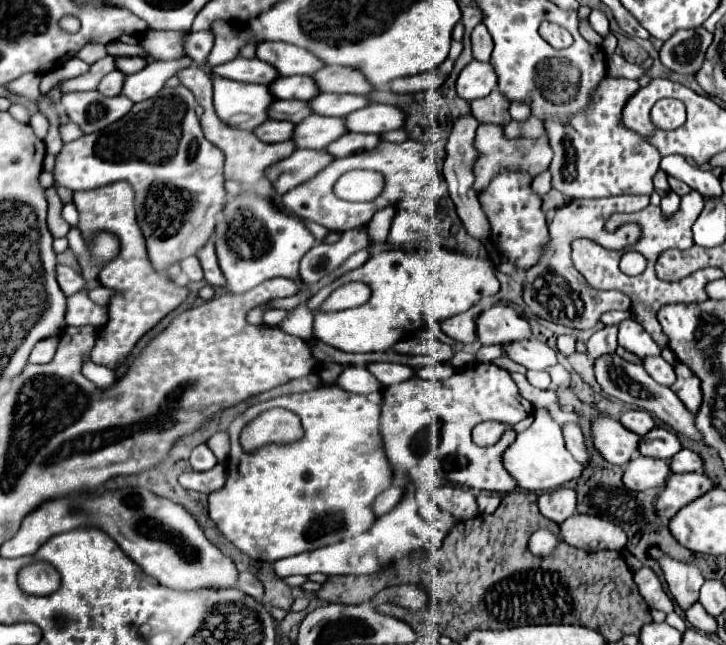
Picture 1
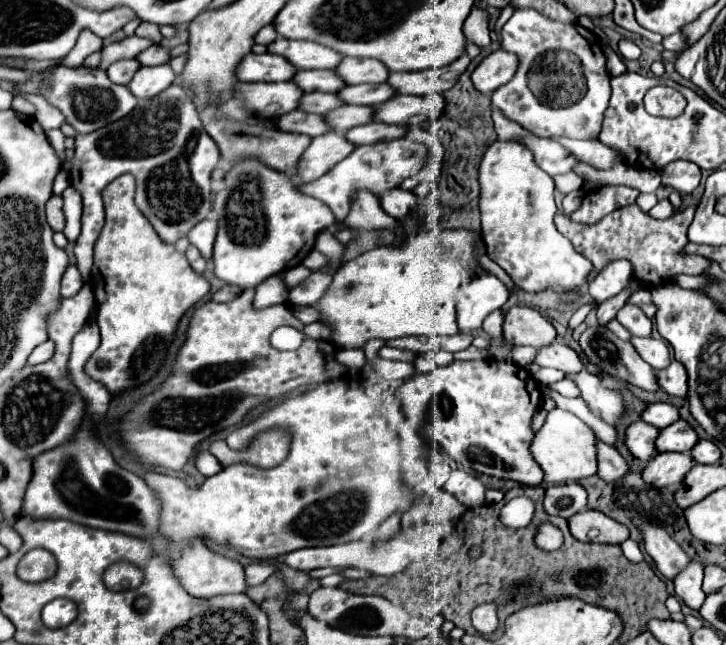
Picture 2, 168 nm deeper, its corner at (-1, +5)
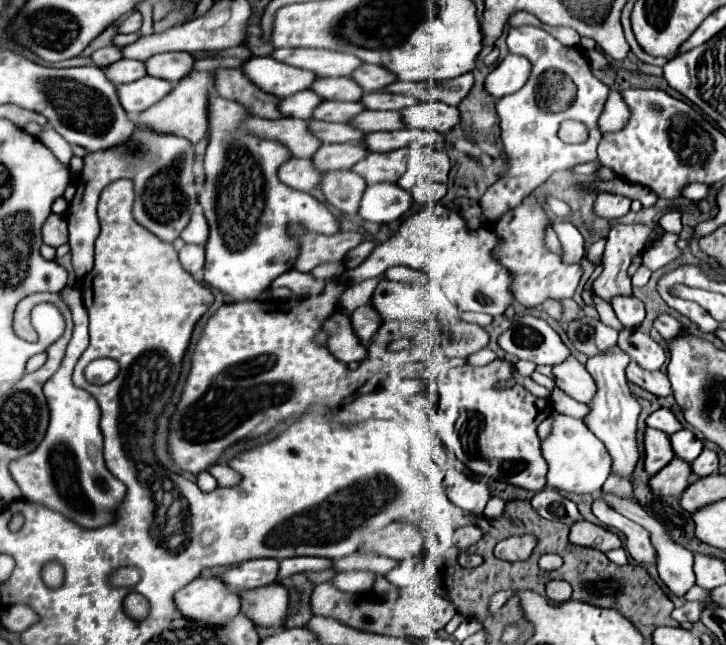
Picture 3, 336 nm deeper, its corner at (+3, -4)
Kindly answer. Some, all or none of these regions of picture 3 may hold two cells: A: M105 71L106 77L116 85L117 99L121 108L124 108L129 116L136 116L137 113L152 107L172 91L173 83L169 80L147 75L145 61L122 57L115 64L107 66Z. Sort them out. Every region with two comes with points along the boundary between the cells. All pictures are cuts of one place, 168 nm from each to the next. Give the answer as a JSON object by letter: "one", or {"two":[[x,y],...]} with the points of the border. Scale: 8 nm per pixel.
{"A":{"two":[[146,75],[131,81],[116,85]]}}

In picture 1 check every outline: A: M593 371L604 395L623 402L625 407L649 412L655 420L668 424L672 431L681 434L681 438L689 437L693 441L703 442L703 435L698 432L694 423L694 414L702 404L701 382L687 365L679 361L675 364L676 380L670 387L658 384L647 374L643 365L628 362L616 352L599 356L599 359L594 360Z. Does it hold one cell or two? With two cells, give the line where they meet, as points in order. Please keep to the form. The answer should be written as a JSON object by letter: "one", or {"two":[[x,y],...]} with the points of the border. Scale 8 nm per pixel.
{"A":{"two":[[670,387],[678,400],[693,414]]}}

